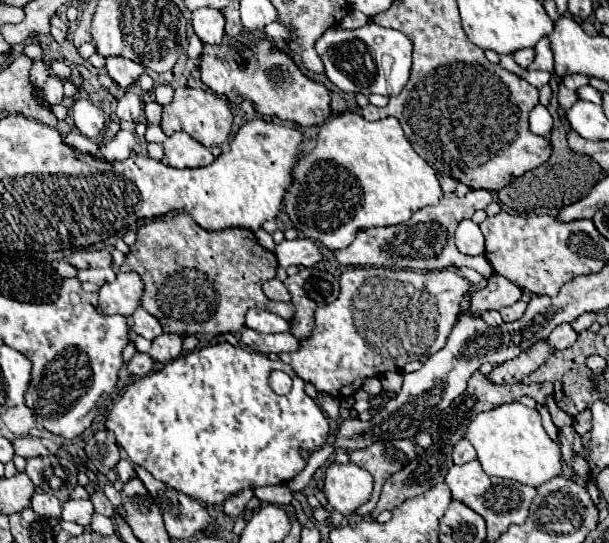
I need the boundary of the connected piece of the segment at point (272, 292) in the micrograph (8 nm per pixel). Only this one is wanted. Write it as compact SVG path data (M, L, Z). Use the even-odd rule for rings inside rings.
M277 278L265 282L263 292L265 292L265 296L271 298L271 300L279 300L279 302L289 302L289 300L291 300L291 296L289 296L285 284L283 284L281 280L277 280Z

